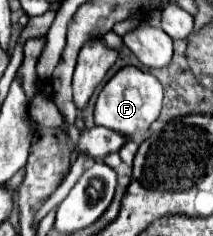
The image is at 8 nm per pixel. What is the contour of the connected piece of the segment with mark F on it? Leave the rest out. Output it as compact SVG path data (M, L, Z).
M132 65L122 67L98 93L98 99L94 105L94 123L114 129L126 137L134 135L136 131L146 131L160 115L162 95L164 95L164 89L152 73L146 73Z

